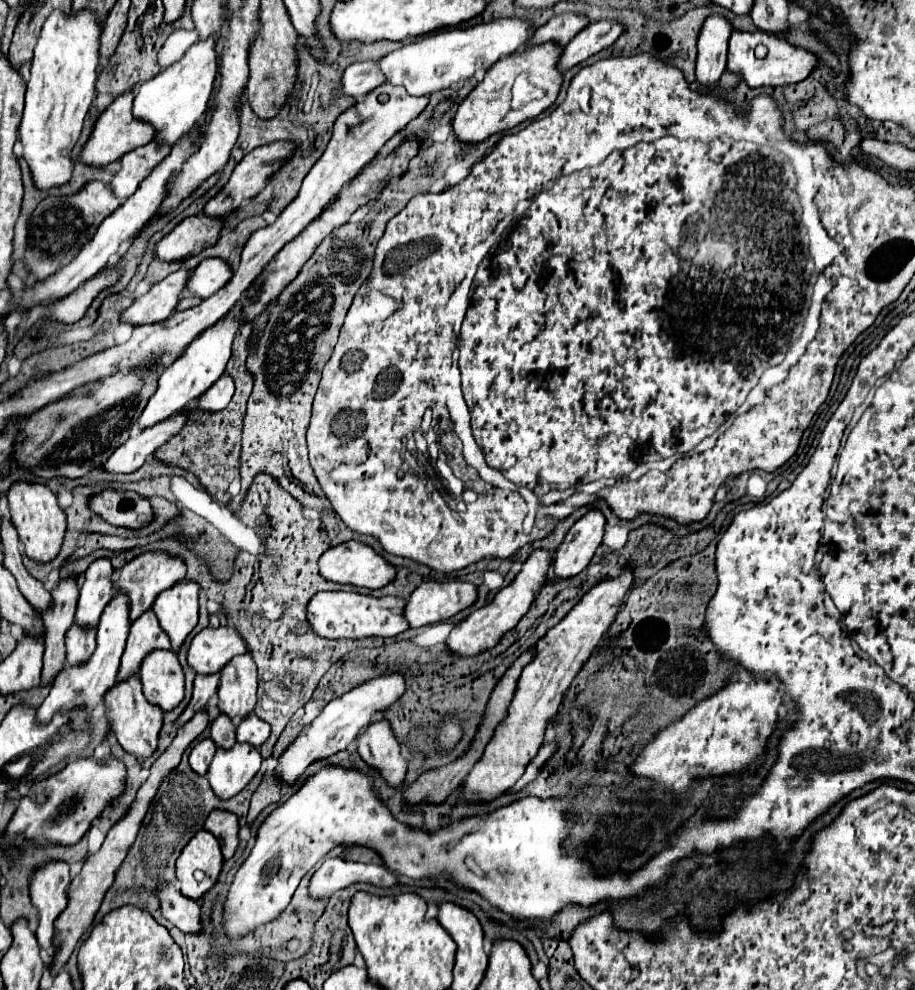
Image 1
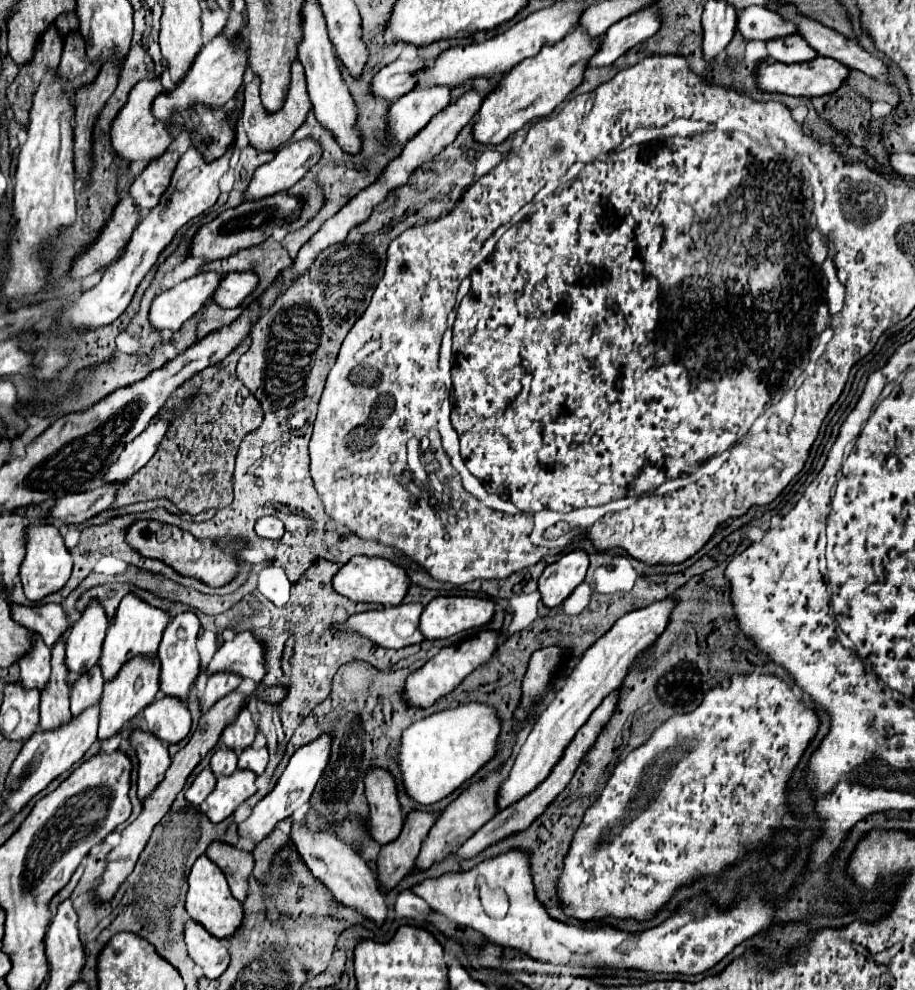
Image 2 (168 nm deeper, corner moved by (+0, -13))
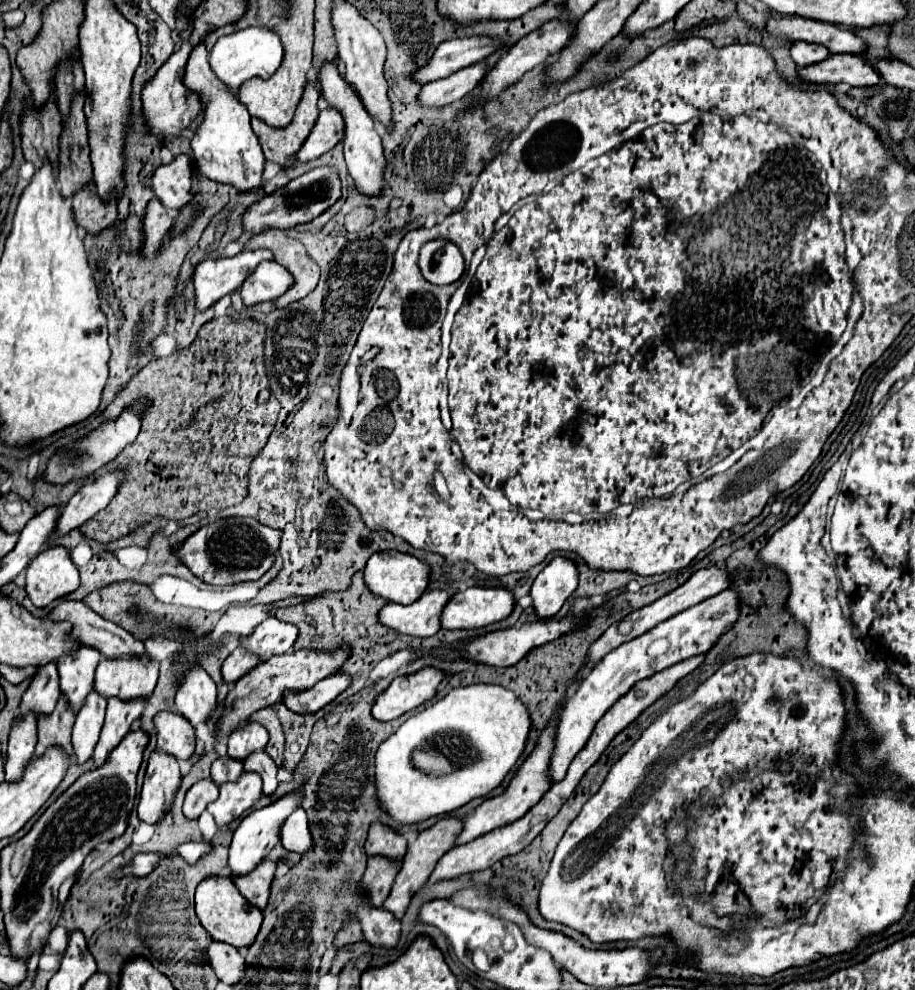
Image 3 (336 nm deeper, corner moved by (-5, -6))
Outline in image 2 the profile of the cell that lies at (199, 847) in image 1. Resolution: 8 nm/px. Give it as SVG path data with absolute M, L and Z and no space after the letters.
M200 855L194 861L192 869L190 869L190 875L188 875L188 895L186 895L186 911L188 911L188 915L194 921L202 923L218 939L230 937L238 929L238 925L242 921L242 903L232 897L224 873L206 855Z

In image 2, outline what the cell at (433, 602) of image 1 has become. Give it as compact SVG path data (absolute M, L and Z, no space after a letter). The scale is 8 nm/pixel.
M434 597L424 607L418 629L426 639L444 639L472 627L482 627L492 615L494 601L486 597Z

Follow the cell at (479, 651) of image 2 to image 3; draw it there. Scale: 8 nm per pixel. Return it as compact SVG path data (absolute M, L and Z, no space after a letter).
M423 668L411 676L395 678L391 686L375 700L371 716L379 722L395 720L401 714L429 702L443 680L447 680L447 676L435 668Z

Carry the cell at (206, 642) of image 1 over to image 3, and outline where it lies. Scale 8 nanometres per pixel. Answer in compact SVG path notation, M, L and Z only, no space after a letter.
M269 616L255 628L255 632L247 640L241 642L241 646L251 650L253 654L261 656L261 660L267 660L271 656L289 652L289 648L295 644L297 636L299 636L297 626L293 626L289 622L281 622L275 616Z

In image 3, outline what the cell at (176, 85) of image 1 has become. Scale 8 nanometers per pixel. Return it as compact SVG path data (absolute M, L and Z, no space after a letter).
M253 26L253 28L223 36L217 40L217 44L213 46L213 50L209 54L209 64L211 64L211 70L215 72L215 76L223 84L229 84L233 88L241 86L245 80L255 78L255 76L267 80L281 66L281 60L283 60L281 38L265 26Z

